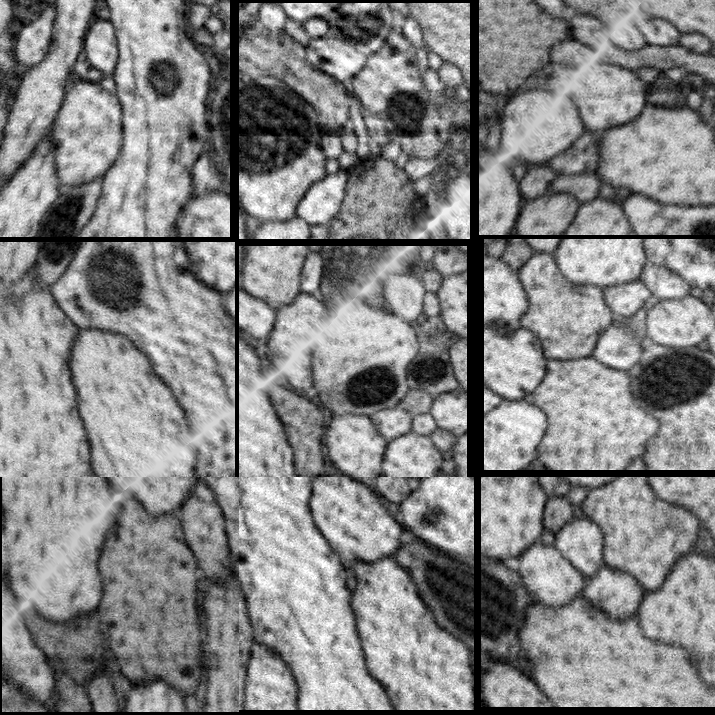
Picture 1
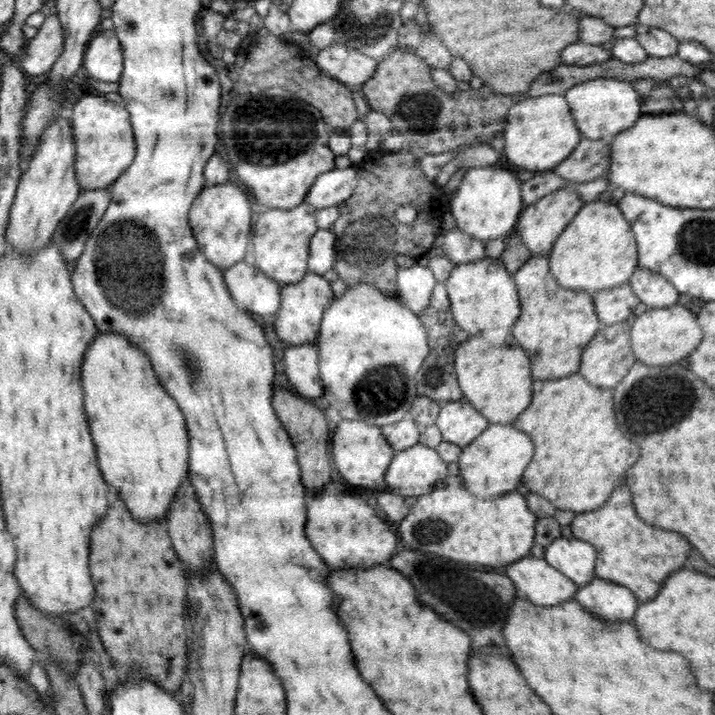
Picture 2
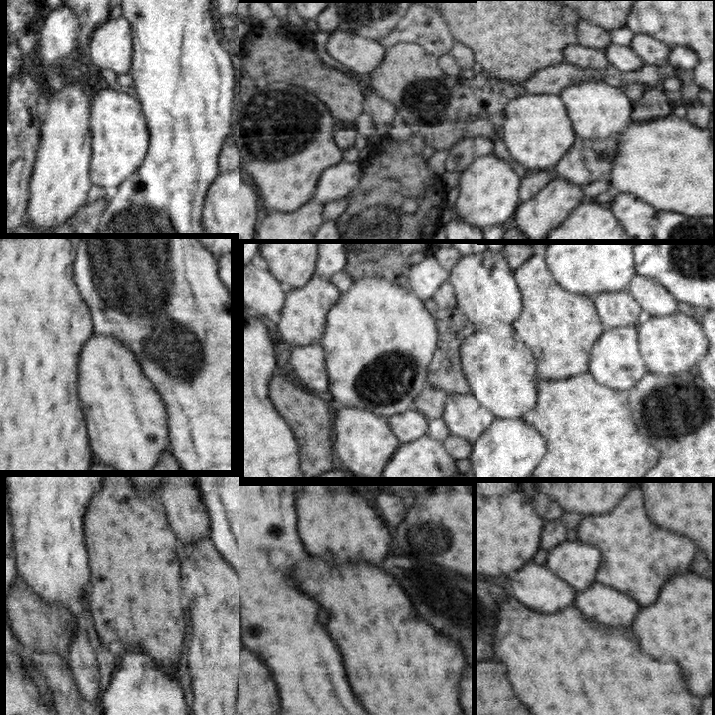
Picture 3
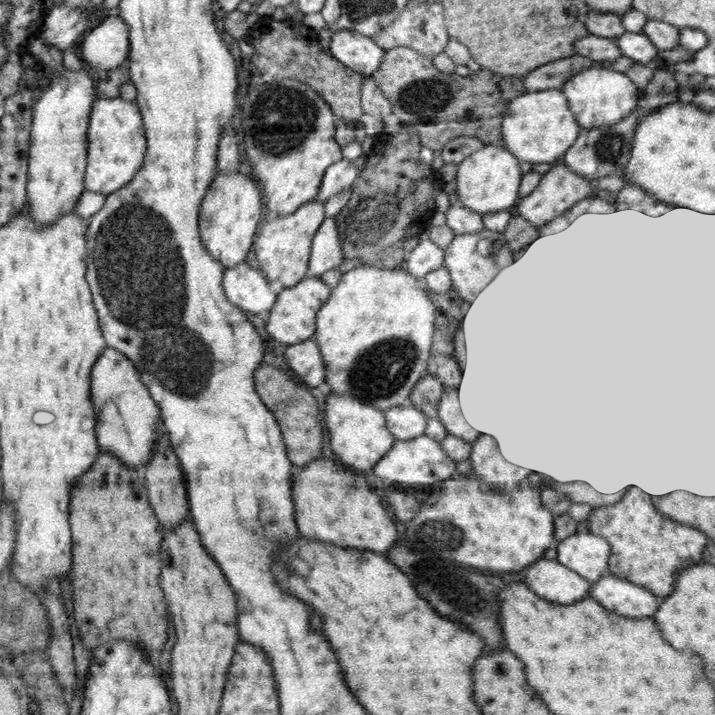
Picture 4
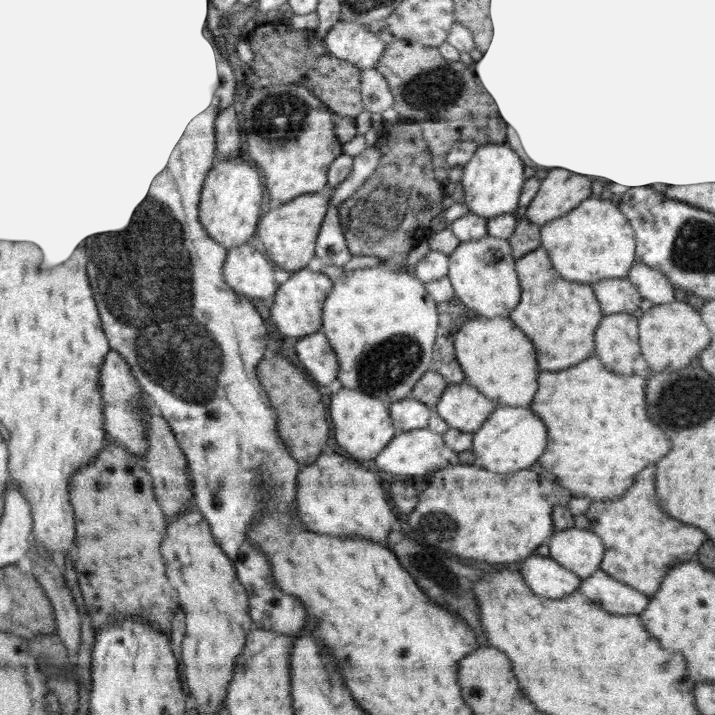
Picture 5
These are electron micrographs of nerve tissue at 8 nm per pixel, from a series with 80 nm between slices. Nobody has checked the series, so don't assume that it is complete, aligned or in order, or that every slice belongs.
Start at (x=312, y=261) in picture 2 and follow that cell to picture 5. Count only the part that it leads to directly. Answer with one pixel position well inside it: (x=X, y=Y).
(x=332, y=250)

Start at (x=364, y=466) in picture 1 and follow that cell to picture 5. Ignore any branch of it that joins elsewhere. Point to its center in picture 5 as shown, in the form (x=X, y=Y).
(x=363, y=428)

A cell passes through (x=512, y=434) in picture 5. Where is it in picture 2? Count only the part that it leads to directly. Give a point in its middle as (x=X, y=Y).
(x=492, y=465)

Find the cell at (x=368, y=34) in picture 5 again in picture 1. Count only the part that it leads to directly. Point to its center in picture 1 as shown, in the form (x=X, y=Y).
(x=330, y=55)

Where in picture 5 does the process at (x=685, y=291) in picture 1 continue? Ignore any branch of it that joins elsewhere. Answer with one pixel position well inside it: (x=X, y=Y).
(x=651, y=285)

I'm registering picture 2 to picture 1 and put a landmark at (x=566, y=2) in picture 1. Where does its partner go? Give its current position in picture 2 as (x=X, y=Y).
(x=570, y=6)

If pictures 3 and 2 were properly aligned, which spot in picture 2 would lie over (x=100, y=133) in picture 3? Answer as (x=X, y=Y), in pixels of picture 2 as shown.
(x=92, y=138)

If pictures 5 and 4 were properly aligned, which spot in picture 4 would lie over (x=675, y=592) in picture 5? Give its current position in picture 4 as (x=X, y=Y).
(x=687, y=591)

